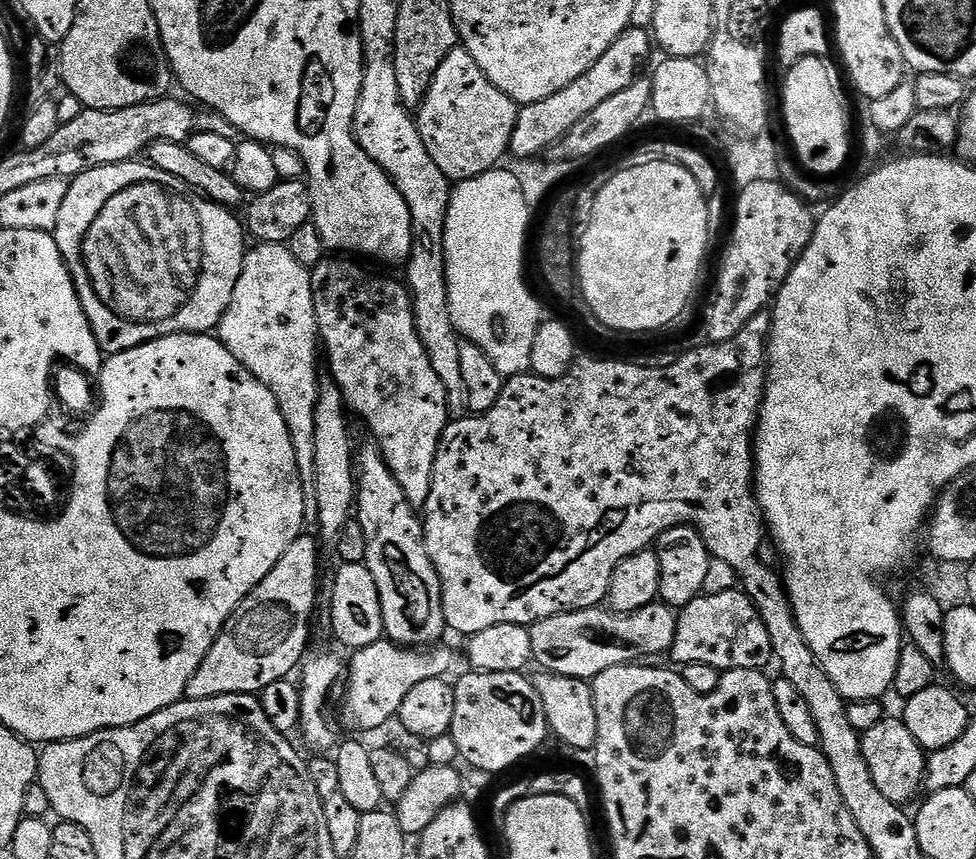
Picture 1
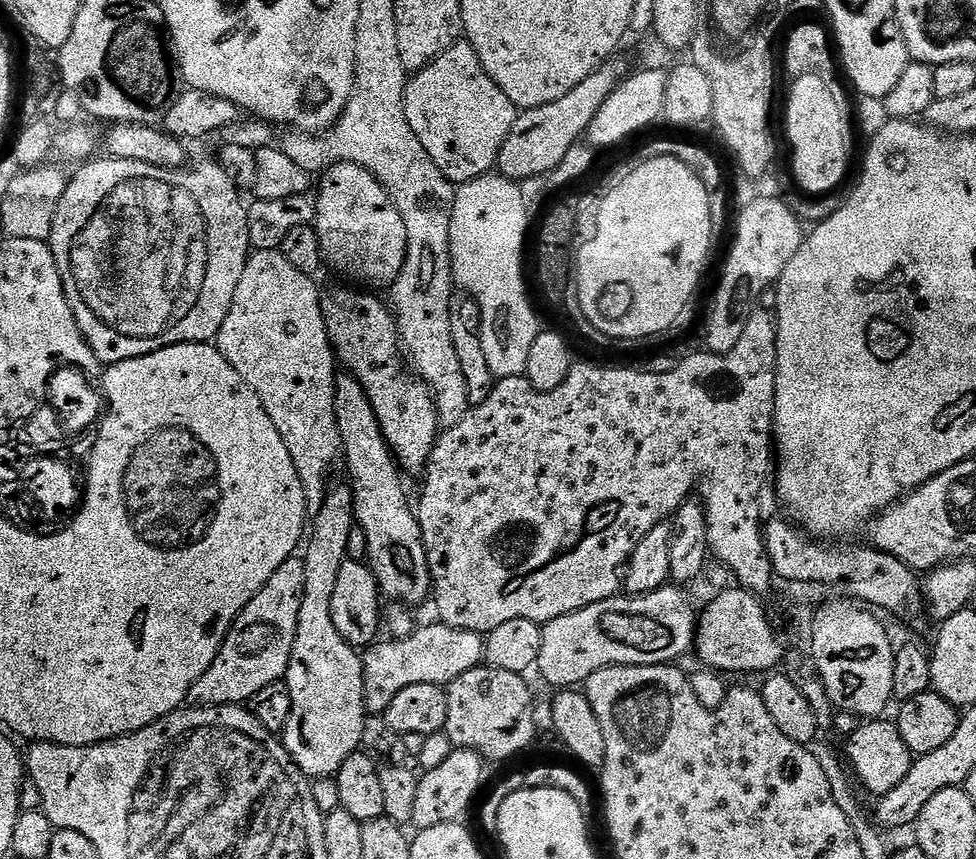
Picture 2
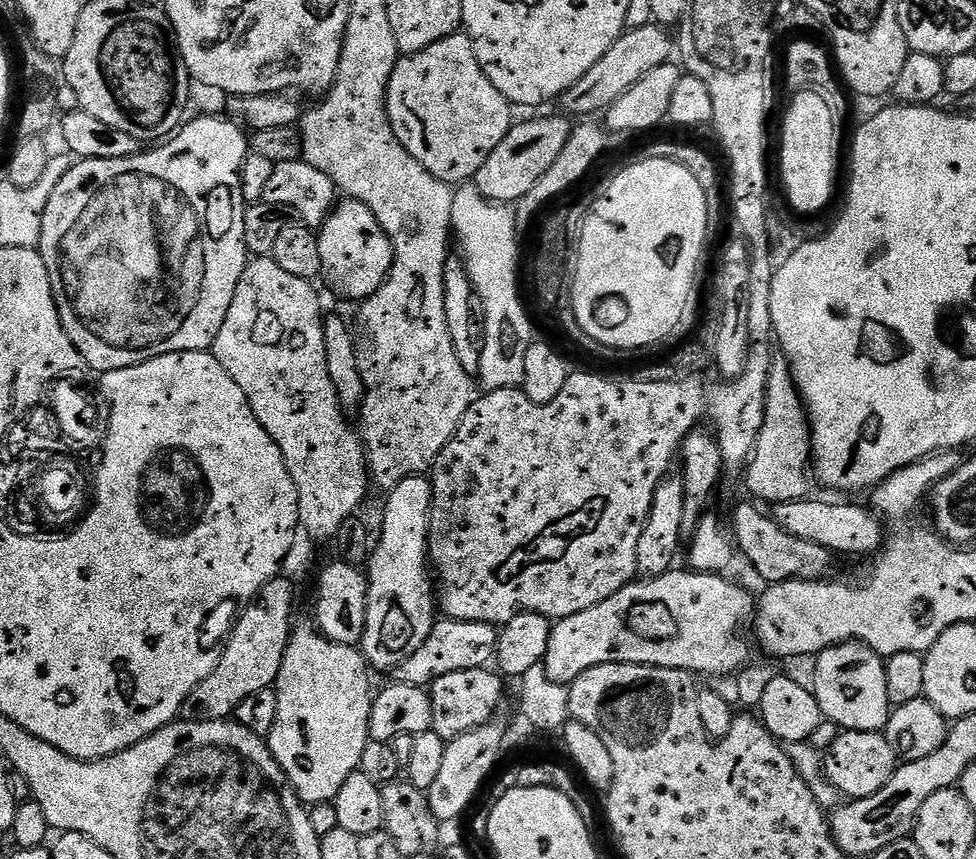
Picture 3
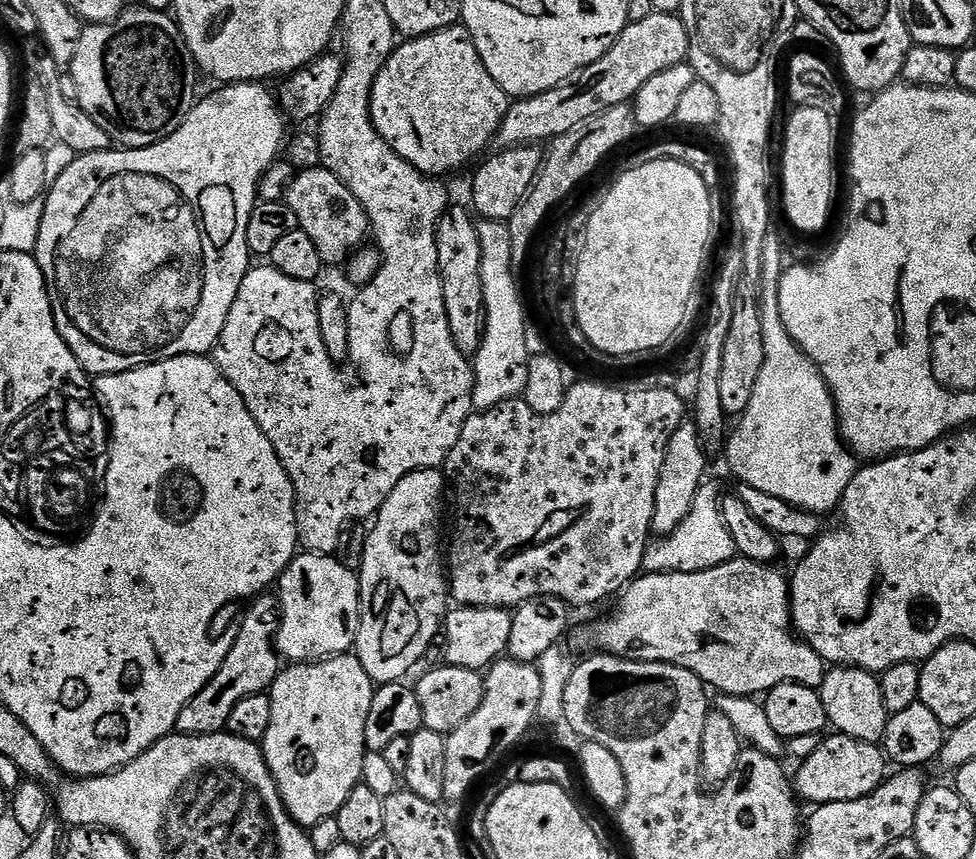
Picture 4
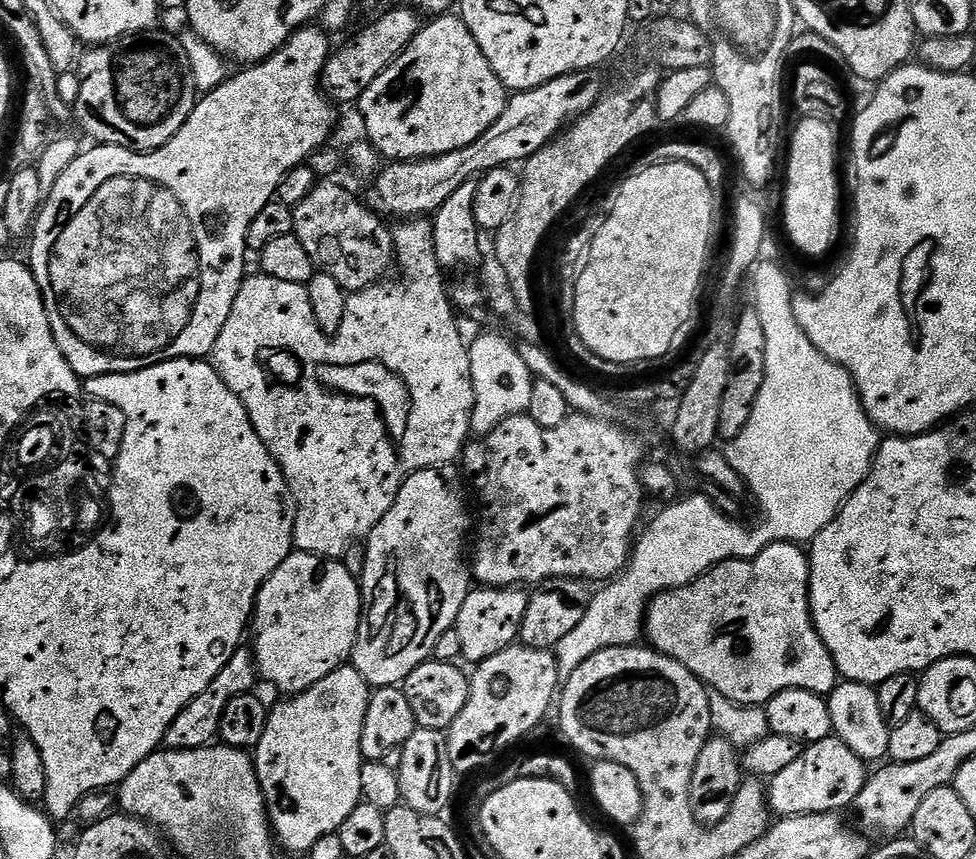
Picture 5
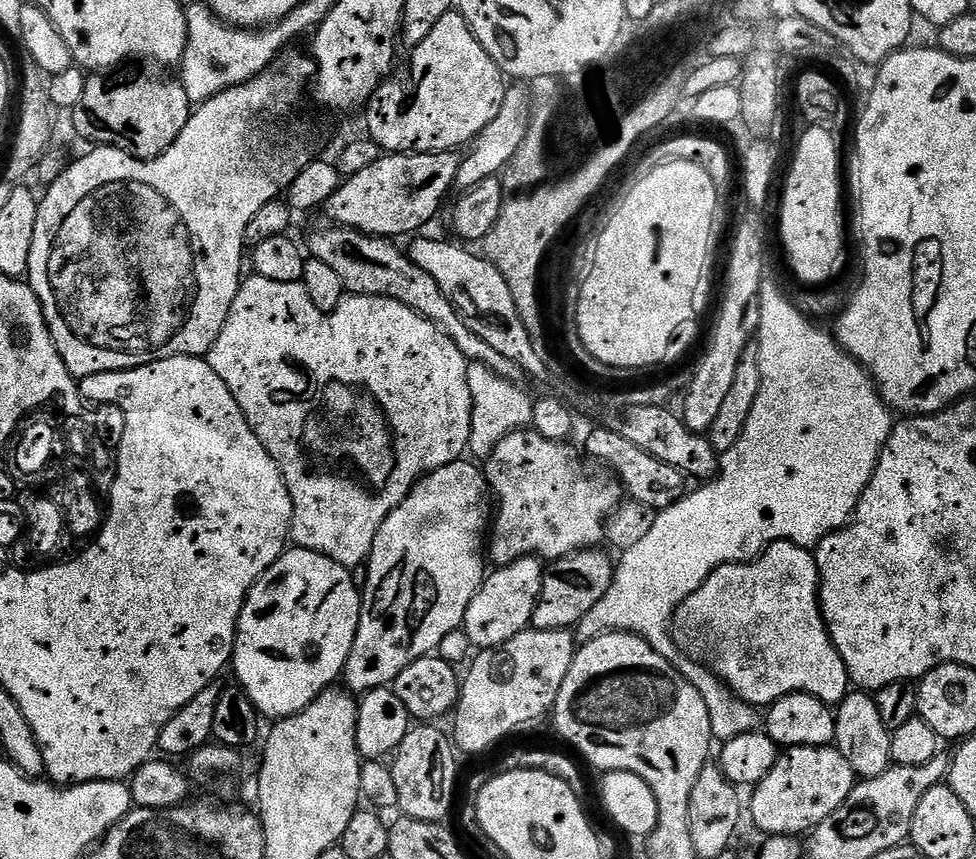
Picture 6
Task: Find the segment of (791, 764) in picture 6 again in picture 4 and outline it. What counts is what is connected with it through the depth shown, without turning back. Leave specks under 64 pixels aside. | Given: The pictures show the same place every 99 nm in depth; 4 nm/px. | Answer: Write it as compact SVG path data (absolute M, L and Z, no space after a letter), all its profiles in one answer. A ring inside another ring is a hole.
M828 734L825 735L822 746L818 746L817 752L799 761L798 768L796 776L794 772L797 797L804 802L809 800L809 805L819 806L866 798L884 783L890 764L879 743L871 744L849 736Z

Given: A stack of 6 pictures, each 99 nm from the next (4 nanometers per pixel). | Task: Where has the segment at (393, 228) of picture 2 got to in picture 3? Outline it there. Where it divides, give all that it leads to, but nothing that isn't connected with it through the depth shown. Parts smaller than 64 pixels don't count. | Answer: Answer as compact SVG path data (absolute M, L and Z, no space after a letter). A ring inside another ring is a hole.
M353 198L341 199L332 215L319 227L318 235L323 279L328 279L329 286L338 295L363 302L386 283L392 268L392 240L368 204Z

